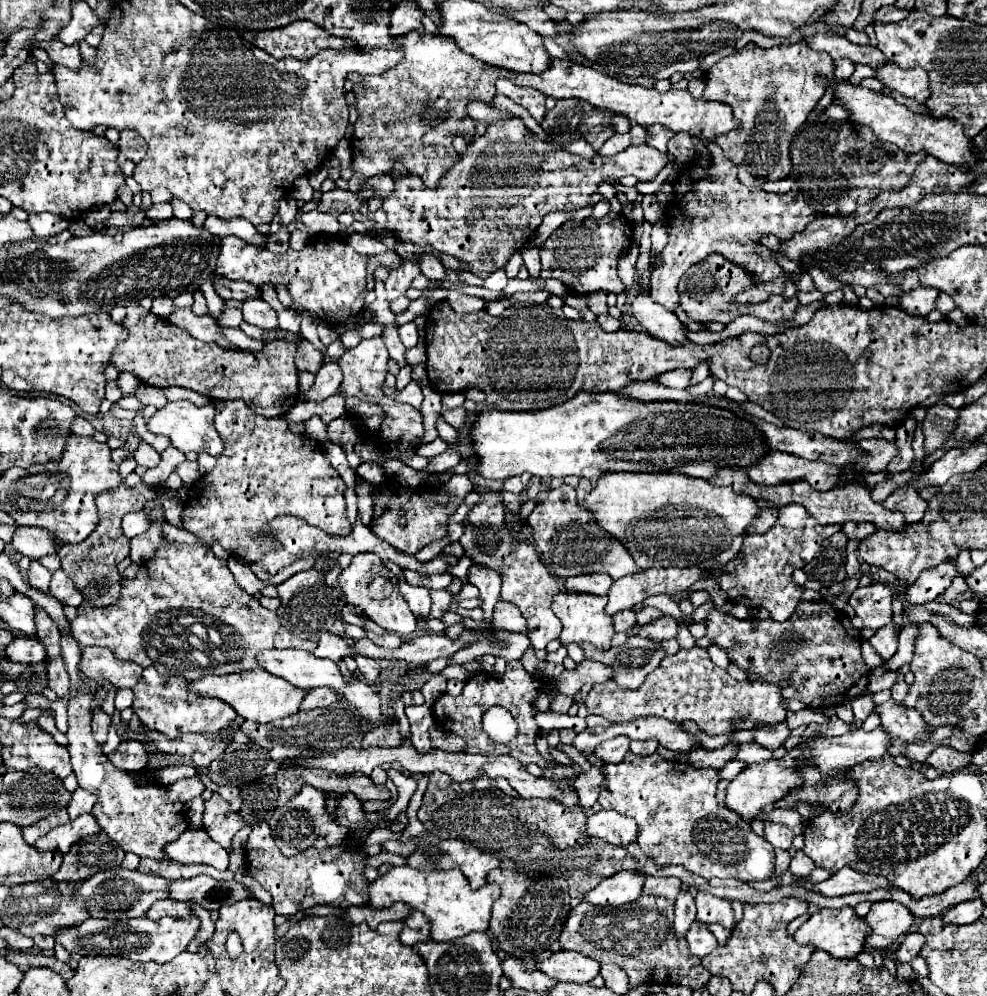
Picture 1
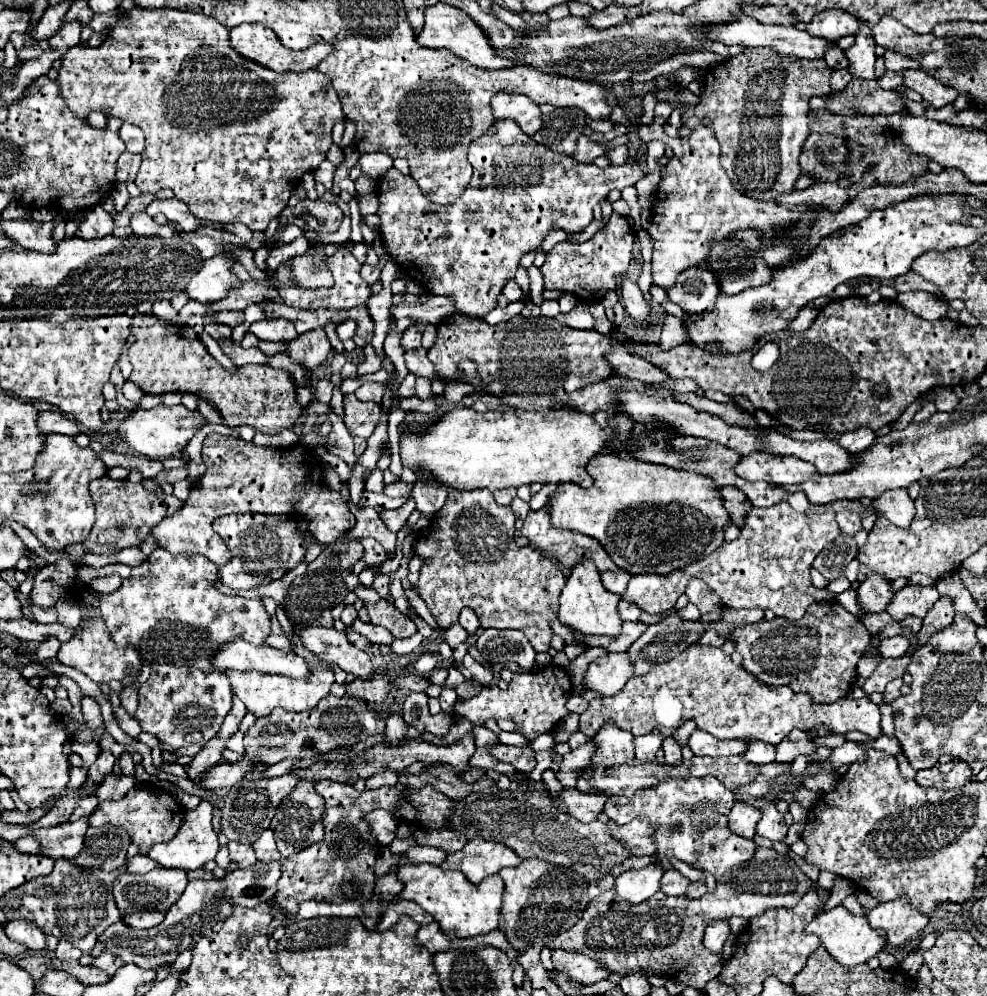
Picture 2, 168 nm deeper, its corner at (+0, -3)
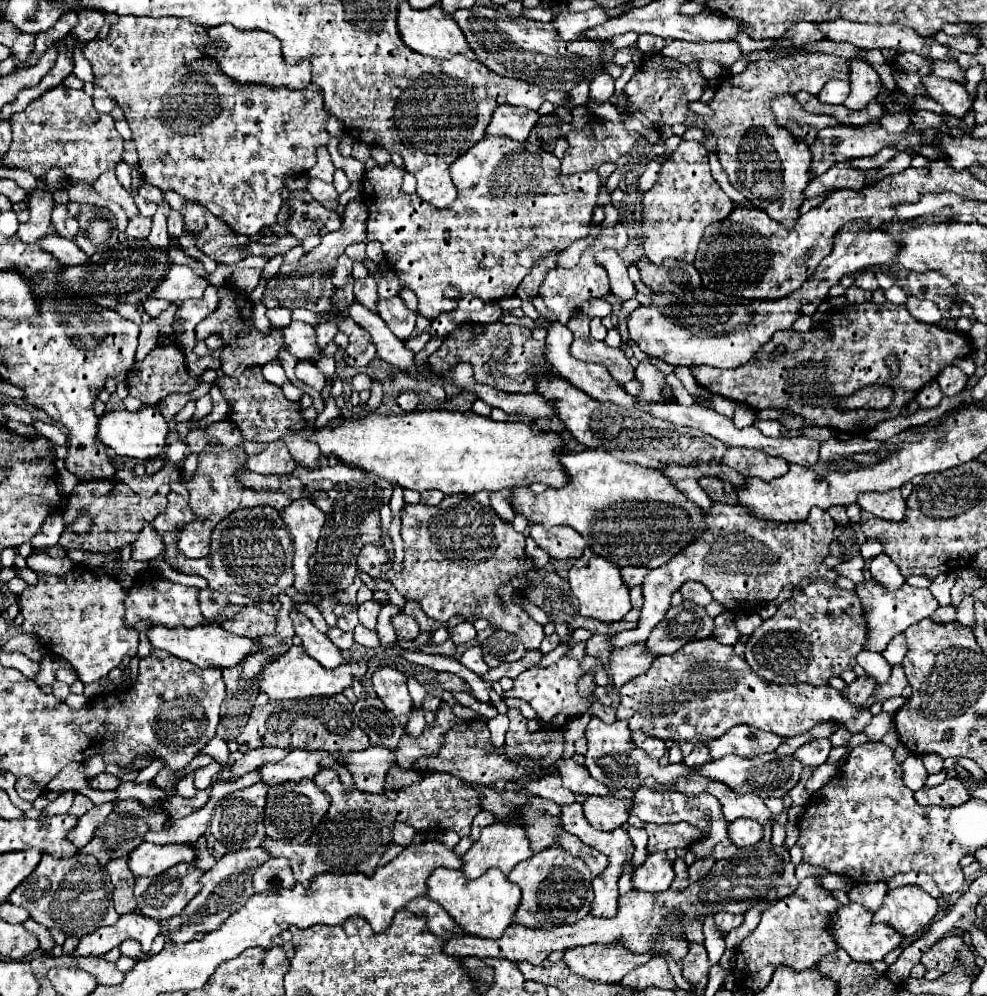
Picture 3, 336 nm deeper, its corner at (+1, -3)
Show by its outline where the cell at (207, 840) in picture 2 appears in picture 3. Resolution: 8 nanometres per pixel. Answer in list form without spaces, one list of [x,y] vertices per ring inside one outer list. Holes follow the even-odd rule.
[[[141,843],[129,855],[129,869],[135,877],[155,877],[169,867],[185,861],[193,863],[197,859],[195,845],[155,845],[155,843]]]

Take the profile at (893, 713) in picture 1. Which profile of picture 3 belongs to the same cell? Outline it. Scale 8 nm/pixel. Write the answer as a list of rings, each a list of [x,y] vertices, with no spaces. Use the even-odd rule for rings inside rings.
[[[707,637],[691,641],[673,655],[663,655],[653,661],[647,673],[623,685],[623,697],[617,707],[617,717],[629,721],[631,731],[643,731],[649,737],[663,741],[705,743],[721,737],[733,725],[747,723],[779,737],[797,737],[819,723],[835,721],[847,731],[861,733],[871,713],[851,705],[833,687],[813,685],[775,685],[763,681],[745,661],[735,655],[733,647],[721,645]],[[687,689],[687,703],[685,703]]]

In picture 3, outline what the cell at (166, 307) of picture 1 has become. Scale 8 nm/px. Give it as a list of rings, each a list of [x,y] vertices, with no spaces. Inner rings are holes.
[[[147,299],[144,303],[145,312],[151,315],[152,317],[157,318],[158,315],[169,307],[170,303],[162,299]]]

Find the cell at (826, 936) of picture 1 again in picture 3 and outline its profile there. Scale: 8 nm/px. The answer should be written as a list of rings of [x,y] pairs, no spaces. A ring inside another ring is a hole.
[[[849,903],[845,907],[841,907],[837,911],[837,915],[833,917],[833,935],[839,947],[843,947],[851,959],[855,961],[881,961],[889,951],[893,951],[895,947],[899,947],[899,943],[903,941],[903,937],[899,937],[899,933],[895,933],[895,929],[891,929],[891,925],[883,925],[883,923],[873,923],[871,921],[873,913],[859,905],[859,903]]]

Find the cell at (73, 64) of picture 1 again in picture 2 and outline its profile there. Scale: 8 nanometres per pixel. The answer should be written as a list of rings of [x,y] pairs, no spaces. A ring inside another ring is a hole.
[[[12,33],[10,41],[16,47],[18,58],[21,61],[34,59],[42,55],[44,51],[52,51],[48,41],[34,41],[30,35],[26,33]]]

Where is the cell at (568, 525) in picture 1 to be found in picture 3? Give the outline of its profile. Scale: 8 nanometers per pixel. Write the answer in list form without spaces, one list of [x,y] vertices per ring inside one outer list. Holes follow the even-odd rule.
[[[531,525],[531,537],[541,547],[547,551],[553,559],[563,559],[563,561],[575,561],[581,557],[585,551],[587,543],[575,529],[571,527],[555,527],[555,529],[545,529],[543,525]]]

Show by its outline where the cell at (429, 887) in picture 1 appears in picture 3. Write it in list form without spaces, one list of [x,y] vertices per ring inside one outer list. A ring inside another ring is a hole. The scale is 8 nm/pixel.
[[[439,867],[427,879],[427,897],[443,905],[443,909],[451,913],[451,917],[469,935],[499,939],[505,933],[505,929],[511,925],[513,915],[517,913],[521,901],[521,889],[519,885],[511,883],[507,875],[503,875],[499,869],[489,869],[481,877],[469,879],[461,871]]]

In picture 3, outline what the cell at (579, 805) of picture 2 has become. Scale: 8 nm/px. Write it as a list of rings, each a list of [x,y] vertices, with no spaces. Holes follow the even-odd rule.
[[[587,795],[583,803],[583,811],[587,821],[599,831],[611,831],[627,823],[631,801],[629,799],[613,799],[613,797],[595,797]]]

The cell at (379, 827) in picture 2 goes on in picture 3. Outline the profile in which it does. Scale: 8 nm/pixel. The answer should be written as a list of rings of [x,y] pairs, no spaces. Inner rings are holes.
[[[395,823],[395,829],[393,829],[393,841],[401,847],[407,847],[413,843],[413,837],[417,835],[417,829],[413,829],[411,825],[407,823]]]

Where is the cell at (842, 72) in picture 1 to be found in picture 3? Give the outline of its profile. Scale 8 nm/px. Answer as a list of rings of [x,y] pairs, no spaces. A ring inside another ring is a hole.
[[[833,79],[819,93],[819,101],[821,103],[843,103],[847,99],[847,93],[849,93],[849,81]]]

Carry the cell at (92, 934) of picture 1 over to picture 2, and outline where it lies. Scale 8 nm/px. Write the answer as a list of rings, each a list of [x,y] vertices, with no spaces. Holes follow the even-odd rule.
[[[218,879],[192,881],[192,883],[188,883],[180,901],[176,901],[176,905],[172,905],[172,909],[168,909],[166,919],[160,925],[142,931],[142,929],[132,929],[132,927],[124,925],[124,921],[118,921],[118,923],[112,923],[98,937],[98,943],[104,943],[104,951],[116,953],[116,957],[120,957],[124,963],[134,963],[134,965],[140,965],[142,969],[170,965],[176,961],[176,955],[180,951],[192,947],[194,937],[202,935],[216,921],[222,921],[230,915],[232,905],[226,899],[218,897],[222,893],[222,889],[224,887],[218,883]]]

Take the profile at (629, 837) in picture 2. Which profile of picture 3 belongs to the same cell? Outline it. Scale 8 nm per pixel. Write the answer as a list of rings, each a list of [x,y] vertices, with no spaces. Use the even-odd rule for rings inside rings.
[[[631,815],[629,825],[643,827],[649,833],[649,853],[669,851],[669,849],[689,849],[693,843],[703,839],[703,831],[689,823],[669,823],[669,825],[653,825],[643,823],[639,817]]]

